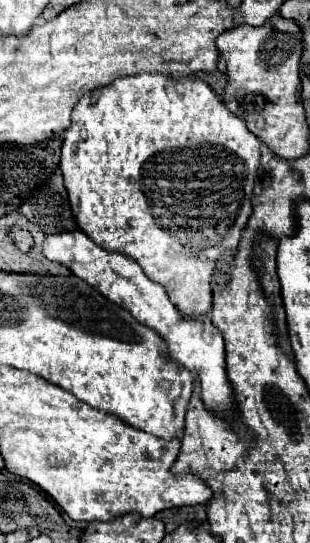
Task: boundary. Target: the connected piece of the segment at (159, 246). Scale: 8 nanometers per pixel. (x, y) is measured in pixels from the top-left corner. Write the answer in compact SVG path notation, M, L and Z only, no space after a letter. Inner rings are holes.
M139 73L131 77L119 77L107 87L101 87L95 101L79 101L73 109L73 123L63 135L63 147L61 147L61 171L65 177L65 189L67 189L68 201L83 233L91 237L93 243L107 251L117 251L121 255L127 255L135 259L145 275L151 281L161 283L171 301L177 305L177 309L187 315L207 315L211 309L211 289L213 285L227 285L229 277L225 273L217 271L217 261L223 257L225 251L237 251L243 229L247 227L245 219L249 221L253 213L251 197L253 197L253 183L259 169L259 157L261 157L261 141L253 137L253 133L245 127L243 119L233 115L225 103L215 95L215 91L197 77L169 77L163 73Z

